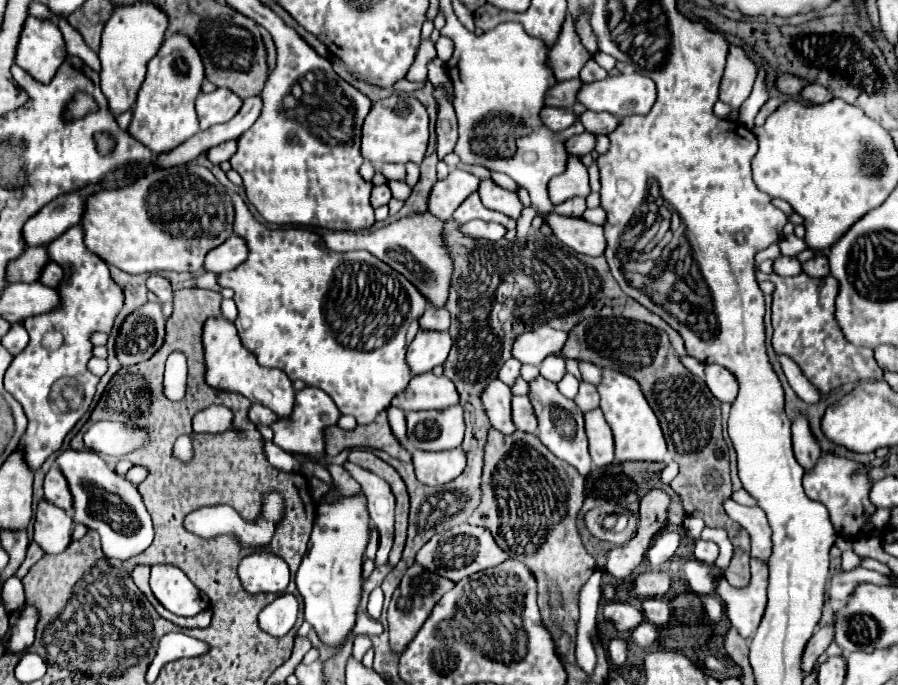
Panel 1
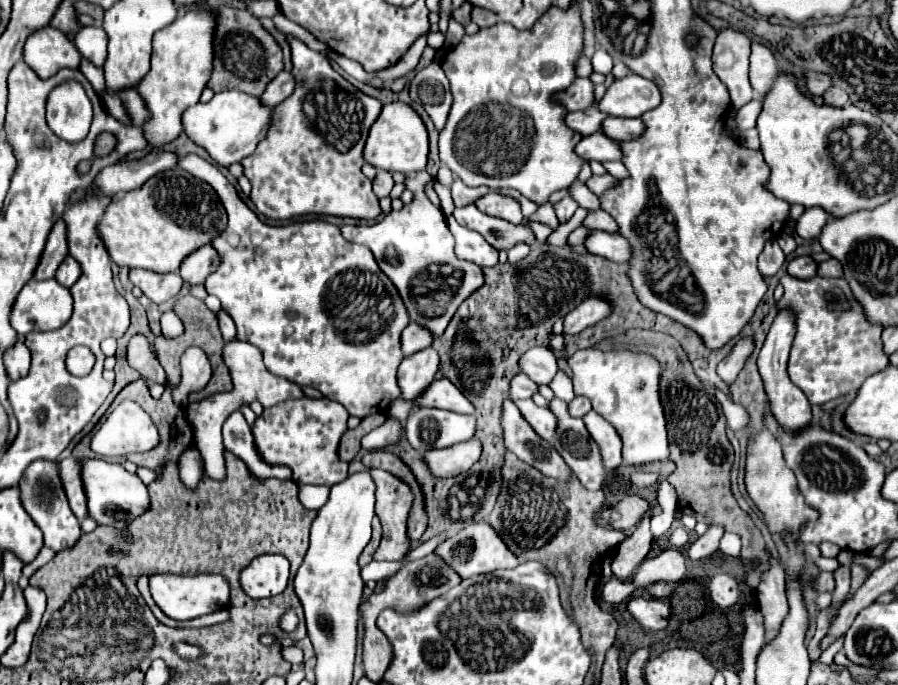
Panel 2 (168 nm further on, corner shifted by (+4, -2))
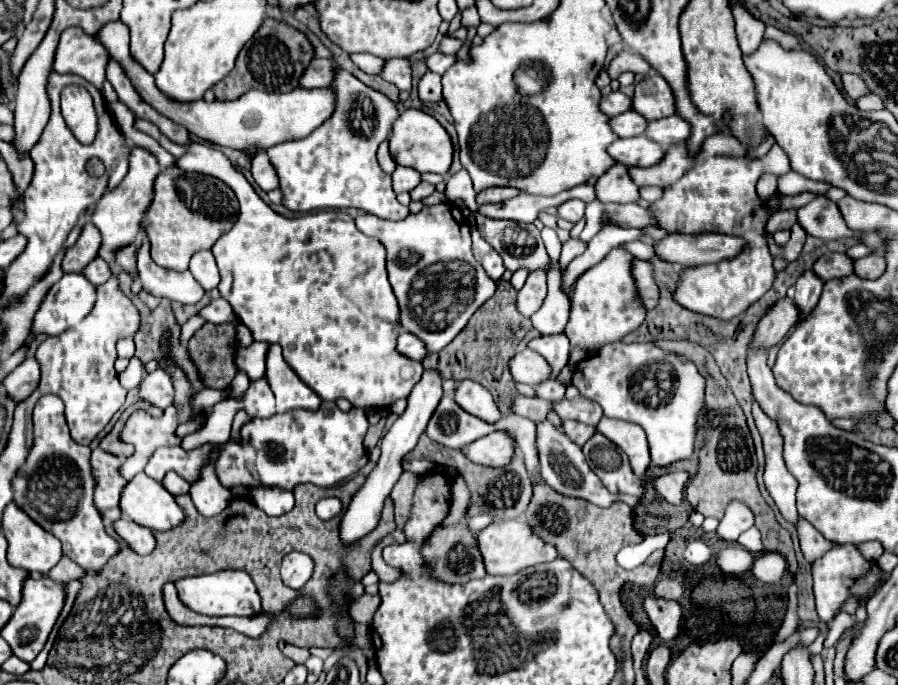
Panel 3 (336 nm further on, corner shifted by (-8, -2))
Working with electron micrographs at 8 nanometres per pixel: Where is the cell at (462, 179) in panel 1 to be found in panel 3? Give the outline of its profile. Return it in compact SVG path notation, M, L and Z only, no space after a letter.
M486 188L476 194L476 204L480 206L480 204L488 204L488 202L504 202L516 194L520 194L520 190L516 190L516 188Z

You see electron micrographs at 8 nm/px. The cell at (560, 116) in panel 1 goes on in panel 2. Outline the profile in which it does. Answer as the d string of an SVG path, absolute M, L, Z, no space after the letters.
M592 106L592 108L584 110L584 112L568 112L566 124L572 130L580 132L582 136L588 136L588 134L594 134L594 132L602 130L604 118L608 118L608 114L604 114L596 106Z

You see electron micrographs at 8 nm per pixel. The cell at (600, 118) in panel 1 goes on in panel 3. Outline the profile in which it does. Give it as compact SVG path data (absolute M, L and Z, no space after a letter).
M674 114L674 116L668 116L668 118L648 122L644 134L646 134L646 138L652 138L660 146L668 148L672 144L684 142L688 138L688 134L690 134L690 126L680 116Z

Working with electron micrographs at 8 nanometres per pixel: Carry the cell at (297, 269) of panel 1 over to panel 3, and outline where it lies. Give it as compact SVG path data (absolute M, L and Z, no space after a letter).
M112 56L106 64L106 78L114 86L120 102L124 102L136 114L136 118L150 120L172 142L186 146L186 154L176 160L178 168L214 176L234 190L240 202L238 220L228 234L218 238L218 242L212 246L212 252L218 262L222 278L218 284L220 296L230 302L238 320L252 330L254 340L280 344L288 366L322 400L334 402L338 398L346 398L354 408L386 410L396 400L408 398L412 386L420 380L424 368L422 362L416 362L400 354L396 348L402 324L400 324L398 300L392 292L386 274L384 246L376 238L364 236L356 228L354 220L338 210L316 212L298 218L284 218L272 212L272 208L254 192L248 180L230 164L230 160L220 150L190 140L190 134L184 126L172 122L170 118L162 116L158 110L154 110L148 102L144 102L144 98L140 98L138 90L134 88L122 64Z

